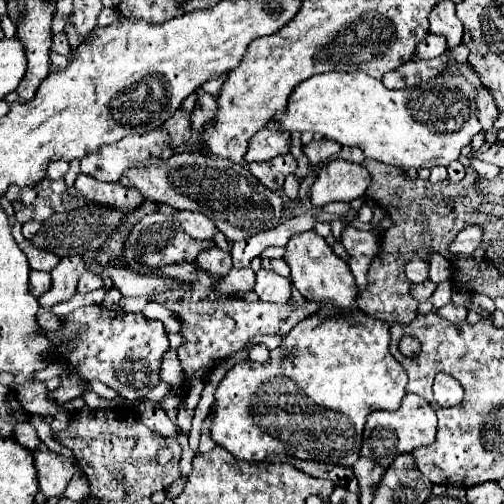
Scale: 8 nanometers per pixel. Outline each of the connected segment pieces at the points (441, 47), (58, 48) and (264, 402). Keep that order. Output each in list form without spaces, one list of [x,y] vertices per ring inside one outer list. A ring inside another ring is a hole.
[[[429,33],[429,35],[417,45],[415,55],[417,55],[419,59],[433,59],[433,57],[441,55],[445,49],[447,49],[447,41],[445,41],[445,37],[443,37],[443,35]]]
[[[57,33],[57,35],[53,35],[51,51],[57,53],[57,55],[65,55],[65,57],[69,57],[69,53],[71,53],[71,45],[69,45],[69,41],[65,39],[65,33]]]
[[[325,303],[319,313],[293,327],[293,343],[303,343],[303,351],[281,345],[271,351],[269,361],[255,363],[243,359],[225,373],[211,407],[211,439],[231,451],[237,459],[245,461],[263,461],[269,455],[287,455],[295,459],[353,465],[359,459],[365,417],[377,409],[395,411],[407,393],[405,369],[389,353],[389,325],[365,315],[361,309],[347,311],[333,303]],[[333,309],[349,313],[349,317],[333,317]]]

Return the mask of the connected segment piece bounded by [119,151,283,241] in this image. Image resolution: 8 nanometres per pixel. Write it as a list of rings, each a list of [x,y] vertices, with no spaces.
[[[179,151],[169,159],[149,159],[145,165],[129,167],[119,183],[137,187],[149,201],[207,215],[229,241],[241,241],[277,227],[283,209],[283,199],[261,185],[247,165],[215,155],[201,155],[197,151]]]

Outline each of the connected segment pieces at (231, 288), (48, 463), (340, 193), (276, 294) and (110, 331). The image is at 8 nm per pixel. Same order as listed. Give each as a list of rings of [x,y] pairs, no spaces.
[[[251,267],[231,269],[229,275],[225,275],[215,285],[215,291],[225,293],[225,295],[233,295],[233,293],[239,293],[239,291],[245,291],[245,289],[253,289],[253,279],[255,279],[255,273],[251,271]]]
[[[31,451],[41,493],[49,497],[57,497],[65,491],[71,477],[77,473],[77,461],[73,457],[63,457],[53,451]]]
[[[333,159],[319,171],[309,199],[315,207],[323,207],[331,201],[353,201],[363,197],[369,183],[371,175],[363,165]]]
[[[261,269],[255,279],[255,293],[263,301],[285,303],[291,297],[291,283],[287,277],[281,277],[277,273]]]
[[[101,305],[75,309],[71,315],[63,317],[63,321],[63,329],[49,333],[53,339],[53,355],[63,355],[81,379],[97,379],[109,385],[125,403],[143,399],[159,383],[163,353],[169,349],[167,331],[161,321],[147,319],[141,313],[111,311]]]

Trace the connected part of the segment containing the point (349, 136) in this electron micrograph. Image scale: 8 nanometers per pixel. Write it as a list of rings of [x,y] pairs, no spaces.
[[[455,71],[419,87],[393,91],[365,73],[321,73],[305,79],[289,97],[285,111],[273,119],[283,131],[313,131],[341,145],[359,147],[365,157],[401,169],[453,163],[461,149],[481,131],[473,87]]]

